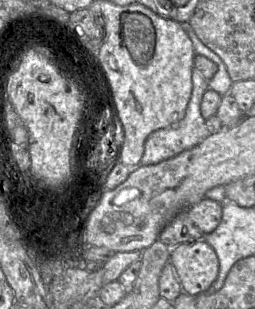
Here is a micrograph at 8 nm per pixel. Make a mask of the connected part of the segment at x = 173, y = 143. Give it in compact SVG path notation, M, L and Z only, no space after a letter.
M194 67L192 72L193 89L184 118L167 128L152 132L146 139L140 166L157 164L200 144L210 133L200 106L208 89L208 81Z

